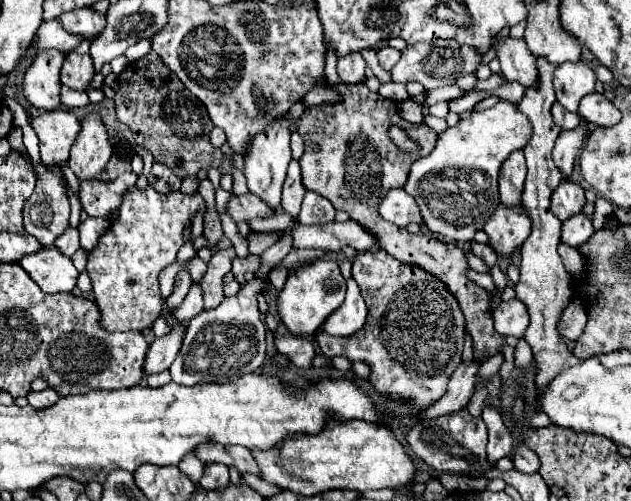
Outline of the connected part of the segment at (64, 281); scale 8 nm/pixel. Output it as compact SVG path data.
M42 247L38 253L22 257L18 263L44 293L62 293L76 287L78 271L72 259L62 255L56 247Z

